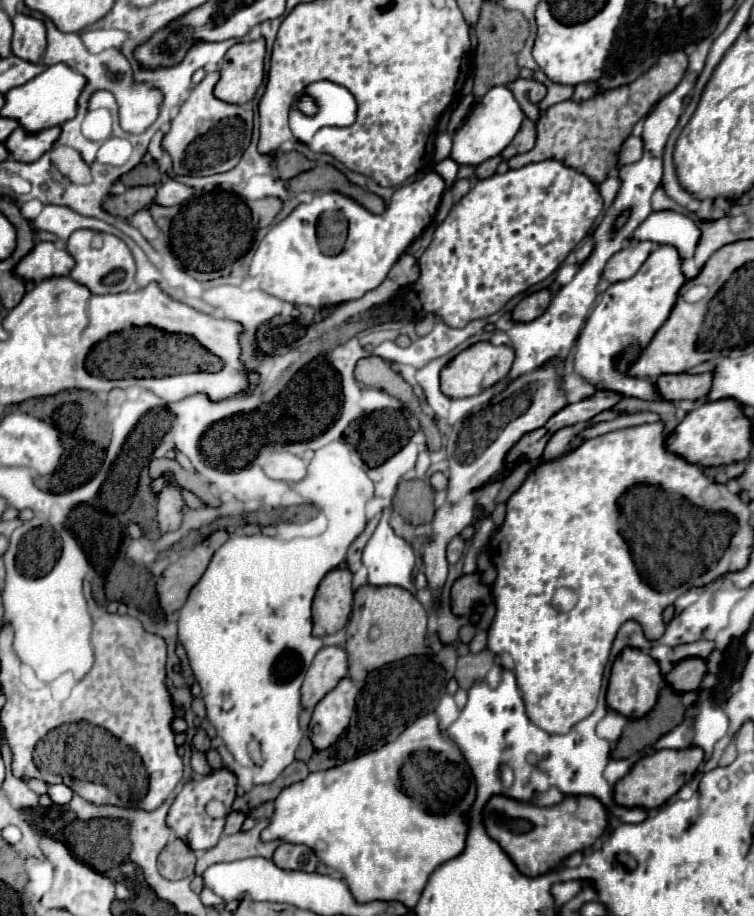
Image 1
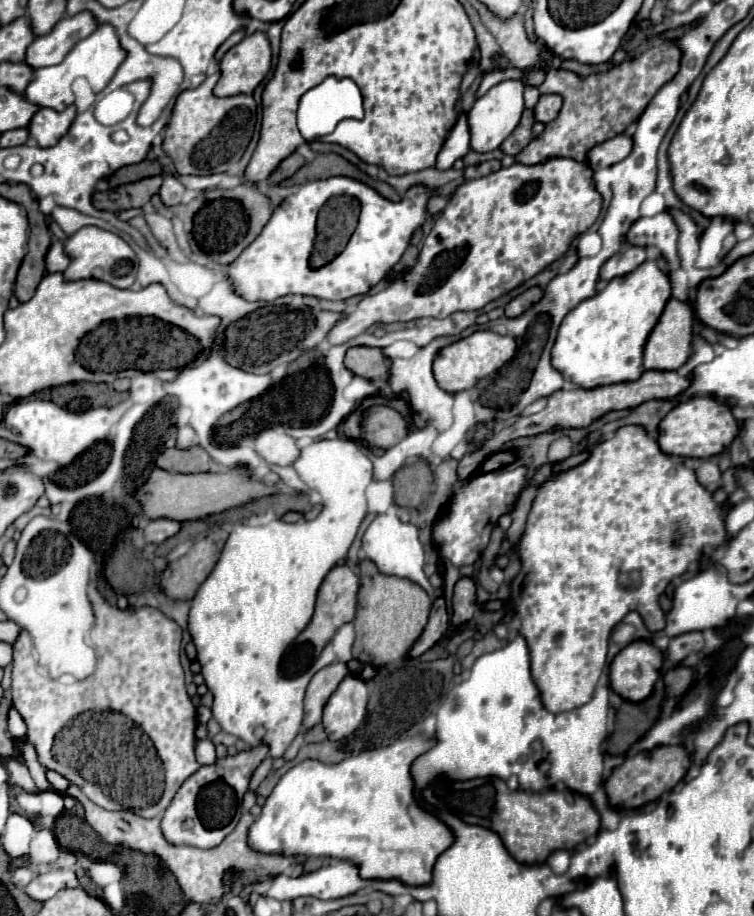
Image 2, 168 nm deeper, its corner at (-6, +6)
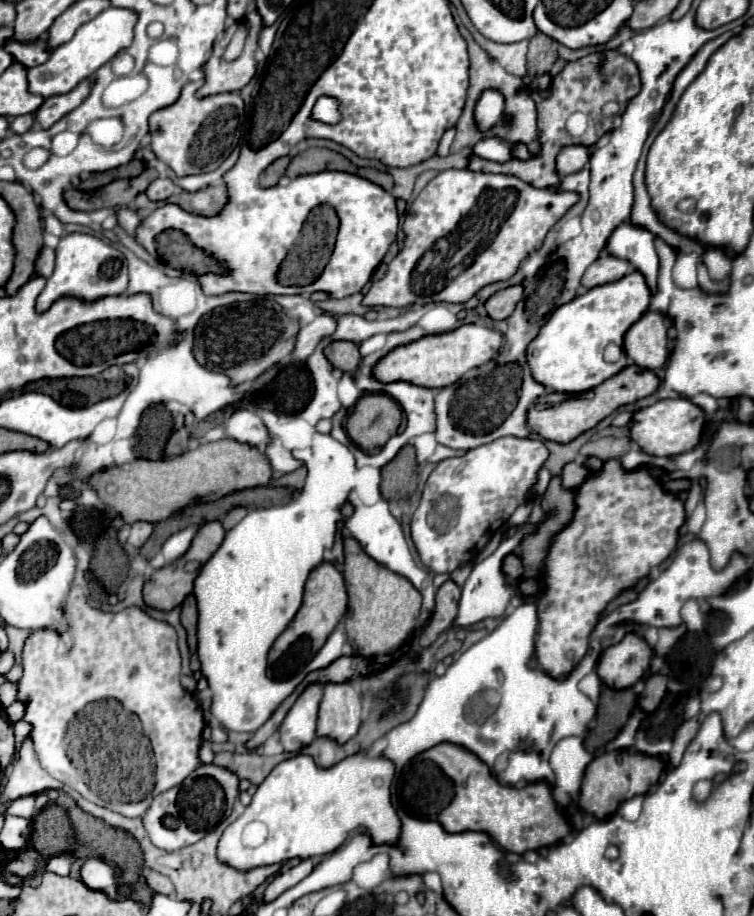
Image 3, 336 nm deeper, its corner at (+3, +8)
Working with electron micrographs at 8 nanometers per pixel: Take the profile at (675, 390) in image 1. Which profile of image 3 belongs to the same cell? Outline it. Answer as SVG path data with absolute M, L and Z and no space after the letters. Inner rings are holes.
M626 366L614 378L598 384L596 388L582 394L564 394L564 392L548 392L538 398L528 410L528 426L532 432L540 434L546 440L554 442L570 442L578 434L594 428L600 420L610 416L620 406L632 404L640 398L654 394L660 386L660 378L652 370L642 370L640 366Z

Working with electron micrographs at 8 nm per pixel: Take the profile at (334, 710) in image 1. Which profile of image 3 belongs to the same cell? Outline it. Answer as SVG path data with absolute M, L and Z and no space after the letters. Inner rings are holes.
M328 682L324 688L324 698L320 702L318 714L318 736L334 738L338 744L348 742L360 726L362 714L362 696L350 684L332 684Z

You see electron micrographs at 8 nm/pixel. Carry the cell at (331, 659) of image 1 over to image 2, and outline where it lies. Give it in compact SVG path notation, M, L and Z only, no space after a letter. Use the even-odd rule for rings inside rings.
M337 662L331 666L325 666L323 670L319 670L307 688L305 694L305 714L303 714L303 726L307 730L311 730L315 724L321 722L321 714L323 714L323 706L329 700L329 696L335 692L335 688L339 686L339 682L349 674L347 664L345 662Z

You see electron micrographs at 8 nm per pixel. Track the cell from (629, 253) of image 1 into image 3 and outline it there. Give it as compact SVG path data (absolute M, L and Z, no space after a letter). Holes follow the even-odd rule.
M602 252L598 256L598 260L594 260L586 274L582 276L582 286L584 288L594 288L594 286L600 286L600 284L606 284L606 282L614 282L622 276L626 276L628 272L632 272L632 264L622 260L622 258L616 258L612 256L610 252Z

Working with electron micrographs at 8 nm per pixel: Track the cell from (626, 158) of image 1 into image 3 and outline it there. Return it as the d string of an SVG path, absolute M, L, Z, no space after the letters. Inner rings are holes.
M566 146L560 150L556 158L556 170L562 176L574 174L586 168L590 162L590 148L588 146Z

